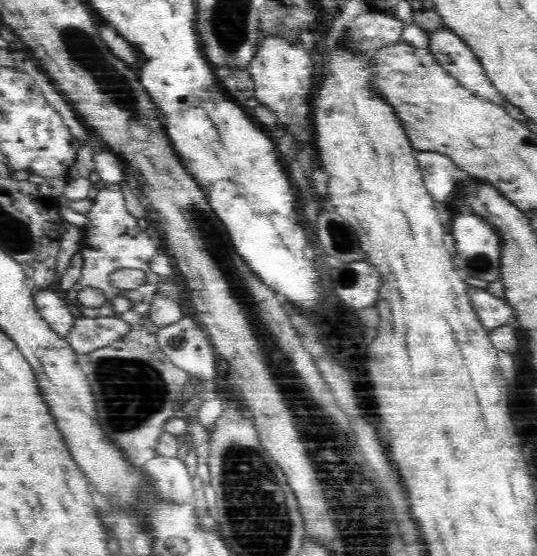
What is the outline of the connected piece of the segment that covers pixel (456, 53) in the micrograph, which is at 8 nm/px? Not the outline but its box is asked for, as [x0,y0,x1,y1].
[426,22,504,105]

